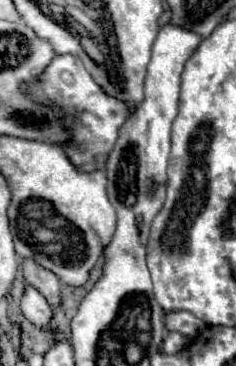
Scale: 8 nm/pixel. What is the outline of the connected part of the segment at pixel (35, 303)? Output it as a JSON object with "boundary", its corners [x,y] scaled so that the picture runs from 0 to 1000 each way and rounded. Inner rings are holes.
{"boundary":[[[110,779],[102,806],[93,806],[93,855],[102,866],[144,883],[153,893],[195,893],[212,888],[212,866],[220,866],[220,844],[195,822],[195,811],[136,779]]]}

